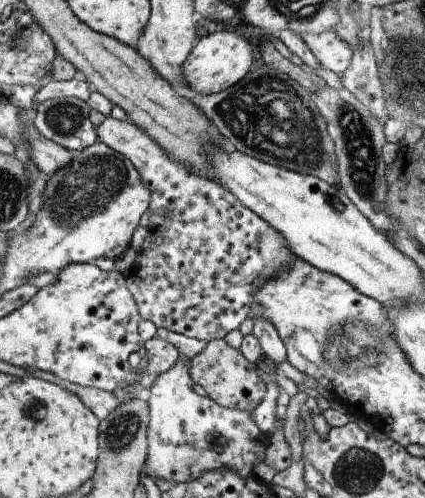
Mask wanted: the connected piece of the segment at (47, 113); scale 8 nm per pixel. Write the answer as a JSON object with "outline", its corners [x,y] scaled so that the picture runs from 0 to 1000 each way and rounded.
{"outline":[[[179,195],[122,197],[82,215],[78,251],[115,283],[181,305],[233,283],[228,257],[209,239],[205,205]]]}

